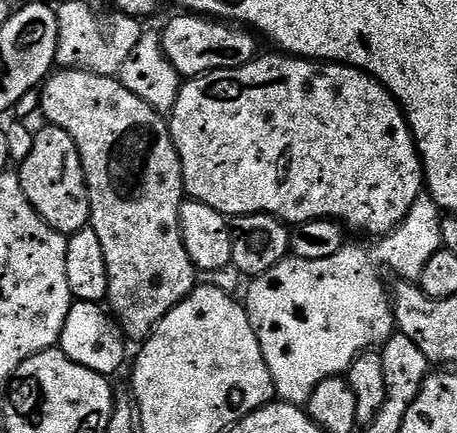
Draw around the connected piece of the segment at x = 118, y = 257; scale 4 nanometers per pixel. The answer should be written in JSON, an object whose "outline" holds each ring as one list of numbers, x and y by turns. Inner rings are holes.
{"outline":[[59,68,40,89,40,113,51,125,72,135,90,192,90,224,104,247,108,263,109,312,131,342,145,342,154,328,196,288,196,270,180,231,180,207,184,200,182,164,170,137,167,118,124,87,118,77,105,77,88,69]]}

